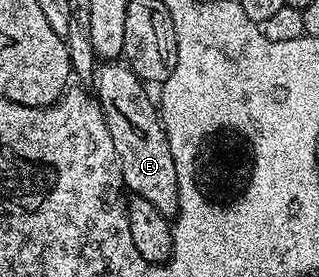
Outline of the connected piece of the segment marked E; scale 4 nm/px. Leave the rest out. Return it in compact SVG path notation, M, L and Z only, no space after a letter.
M120 61L103 64L94 76L94 94L100 100L100 108L106 117L106 125L110 129L110 137L114 140L114 153L118 153L118 165L124 174L125 188L132 195L146 197L154 209L166 216L175 216L180 210L178 201L178 173L174 169L174 153L170 153L170 141L164 132L164 123L160 120L157 104L148 96L149 88L143 79L139 79L133 71Z

